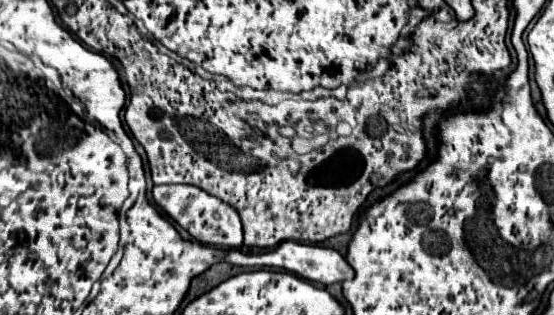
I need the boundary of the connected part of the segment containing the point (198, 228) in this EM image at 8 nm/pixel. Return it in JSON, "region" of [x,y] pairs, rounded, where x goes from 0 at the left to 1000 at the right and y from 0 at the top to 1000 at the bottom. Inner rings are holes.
{"region":[[[280,587],[276,638],[359,771],[384,778],[384,784],[406,784],[406,790],[421,790],[439,771],[439,733],[435,733],[435,702],[431,702],[428,670],[421,657],[413,657],[410,644],[403,644],[399,632],[370,613],[359,594]]]}

